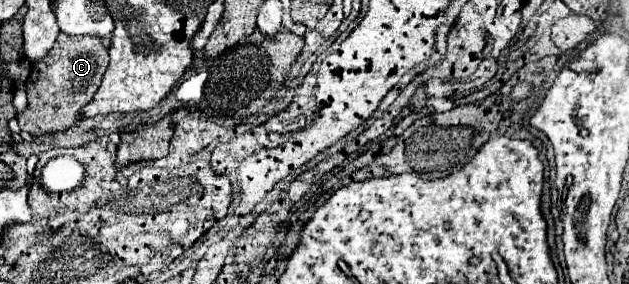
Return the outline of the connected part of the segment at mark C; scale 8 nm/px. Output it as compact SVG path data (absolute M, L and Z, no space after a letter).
M60 31L50 53L46 53L38 65L32 65L26 81L28 107L16 117L20 129L30 135L42 135L72 127L80 119L80 107L94 97L96 87L108 67L108 59L108 49L102 45L100 37L70 37Z

